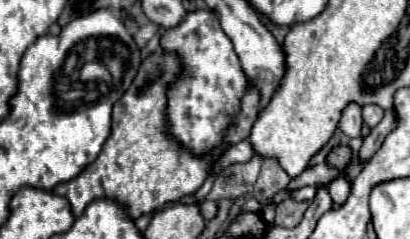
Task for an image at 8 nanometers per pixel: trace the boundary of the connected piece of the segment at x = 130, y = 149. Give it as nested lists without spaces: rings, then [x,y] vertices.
[[[158,50],[158,52],[154,52],[154,54],[150,54],[148,58],[142,60],[142,66],[140,66],[140,70],[138,70],[134,82],[132,82],[130,88],[124,92],[124,96],[114,104],[114,112],[112,112],[112,134],[110,134],[110,138],[106,140],[106,144],[104,144],[100,156],[98,156],[90,166],[86,166],[76,178],[58,184],[58,186],[52,190],[54,194],[66,196],[66,198],[70,200],[74,216],[80,216],[80,214],[84,212],[84,208],[86,208],[92,200],[96,200],[96,198],[114,198],[114,200],[120,200],[120,202],[128,208],[130,218],[138,218],[138,216],[142,216],[142,214],[146,214],[146,212],[160,210],[166,202],[178,202],[178,200],[182,200],[184,196],[194,194],[194,192],[204,184],[204,180],[208,178],[208,174],[210,174],[210,170],[212,170],[212,164],[214,164],[230,146],[234,146],[236,142],[248,138],[250,128],[252,128],[252,124],[254,124],[256,118],[258,118],[258,106],[260,106],[260,90],[256,88],[256,84],[254,84],[252,80],[248,80],[248,90],[244,92],[240,114],[236,114],[234,124],[228,126],[228,130],[224,132],[224,150],[212,150],[212,154],[196,156],[196,154],[192,154],[184,144],[180,144],[176,138],[172,138],[172,134],[168,132],[168,124],[166,124],[166,102],[168,102],[166,90],[168,90],[168,84],[176,82],[180,76],[182,76],[182,64],[180,64],[178,54]]]

